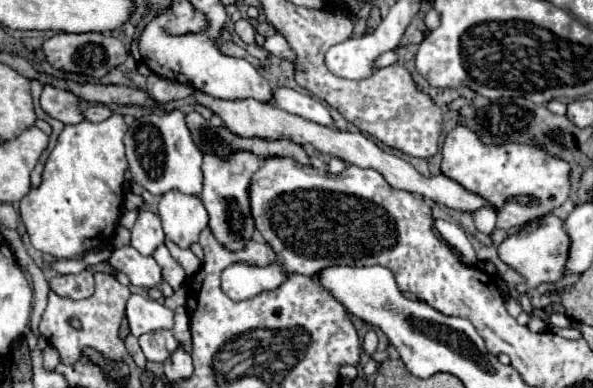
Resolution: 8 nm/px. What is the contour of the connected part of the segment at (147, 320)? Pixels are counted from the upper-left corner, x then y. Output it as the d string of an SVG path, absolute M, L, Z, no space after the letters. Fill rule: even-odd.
M131 294L125 306L125 314L127 314L133 336L141 336L145 332L153 332L159 328L171 330L175 324L173 310L169 310L157 300L151 300L139 294Z

